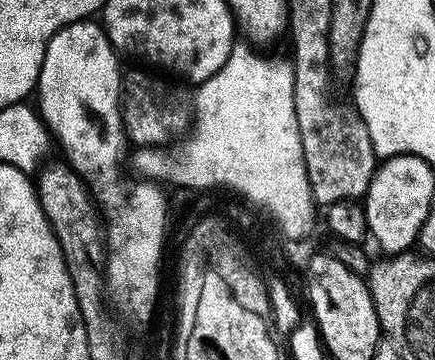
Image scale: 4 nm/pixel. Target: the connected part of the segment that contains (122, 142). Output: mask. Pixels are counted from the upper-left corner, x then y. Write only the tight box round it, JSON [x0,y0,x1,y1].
[37,20,167,320]

